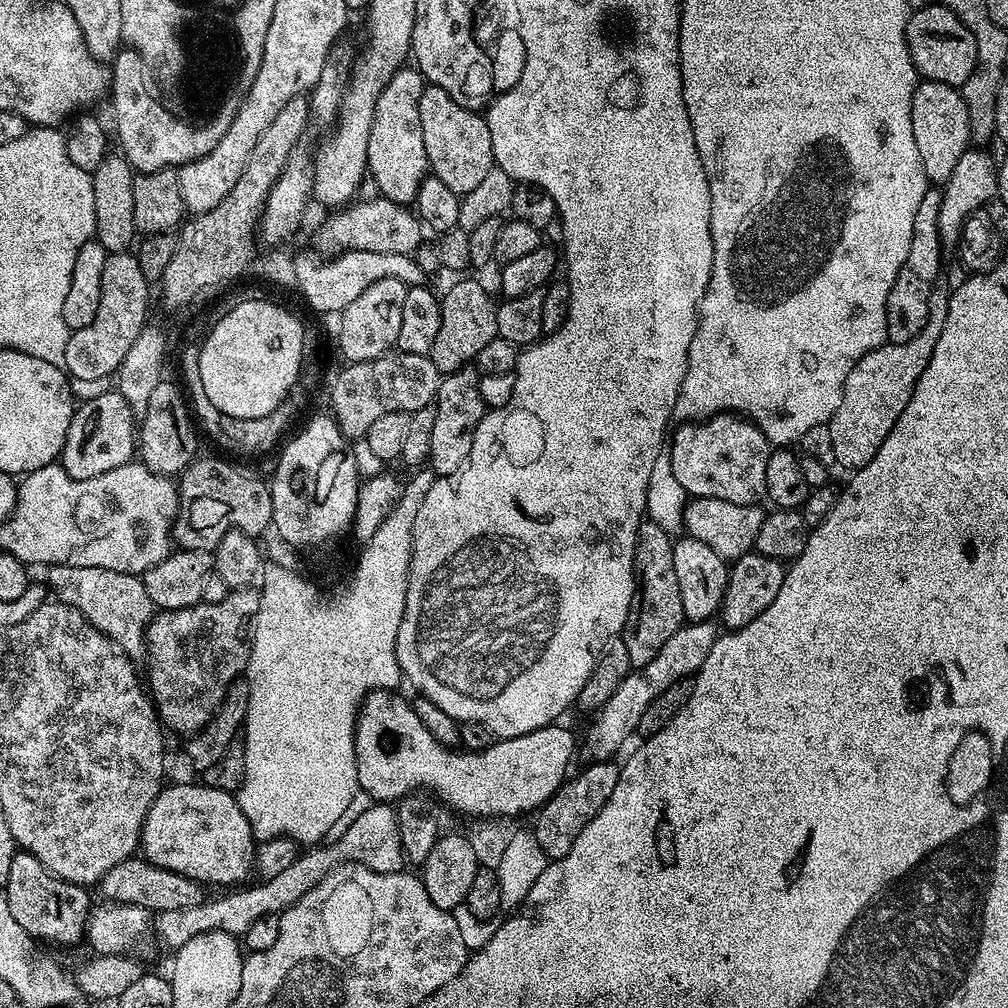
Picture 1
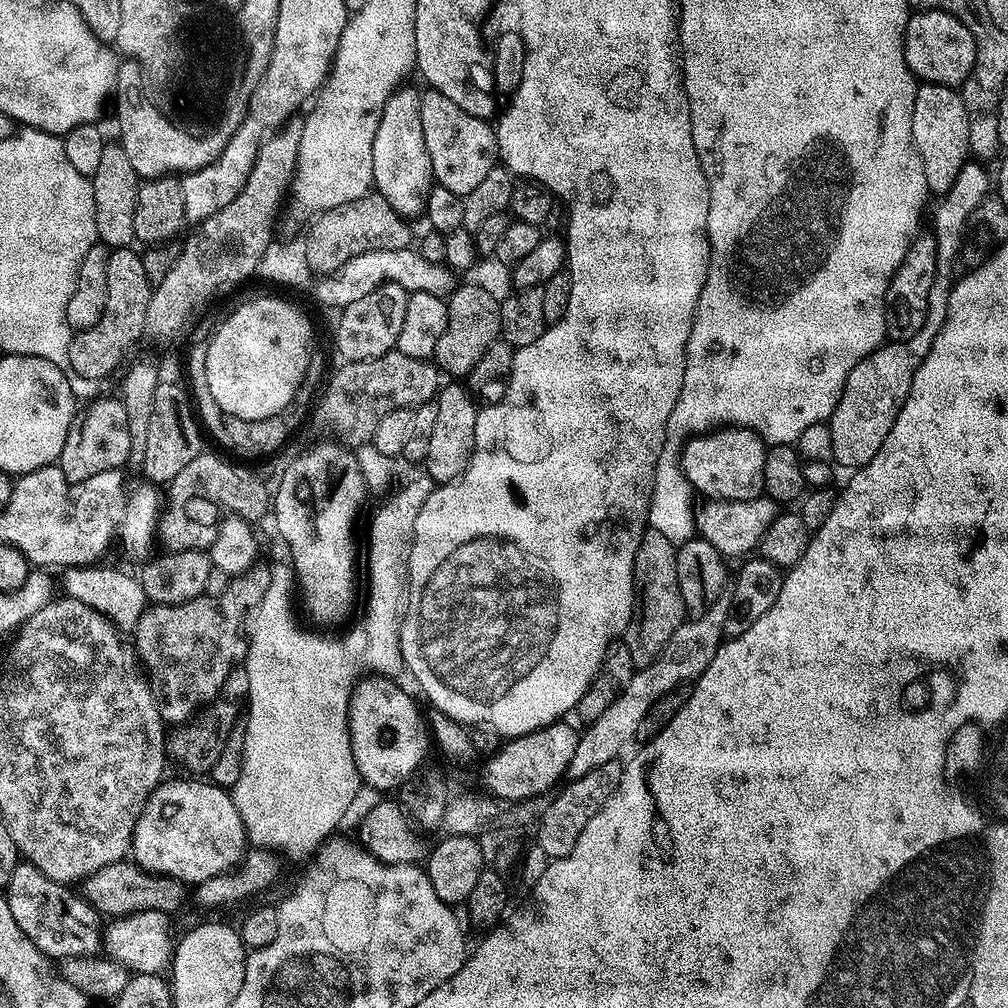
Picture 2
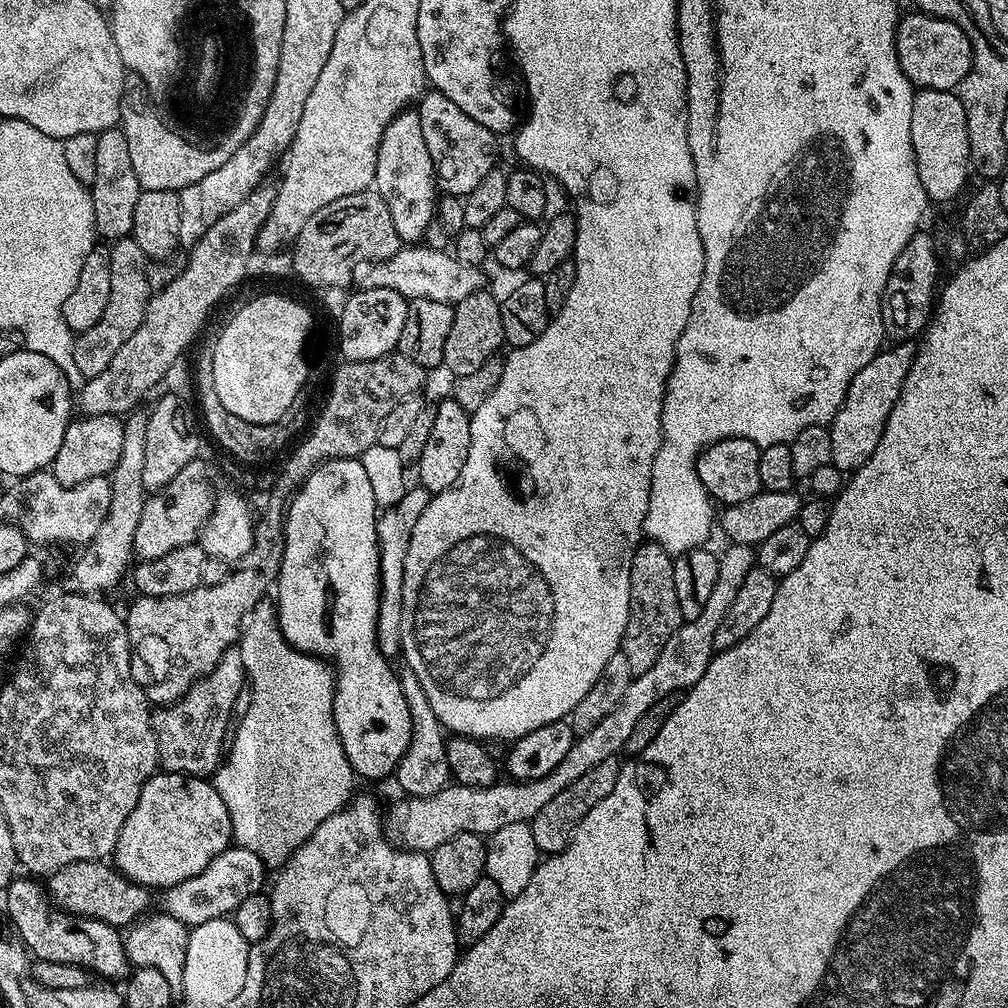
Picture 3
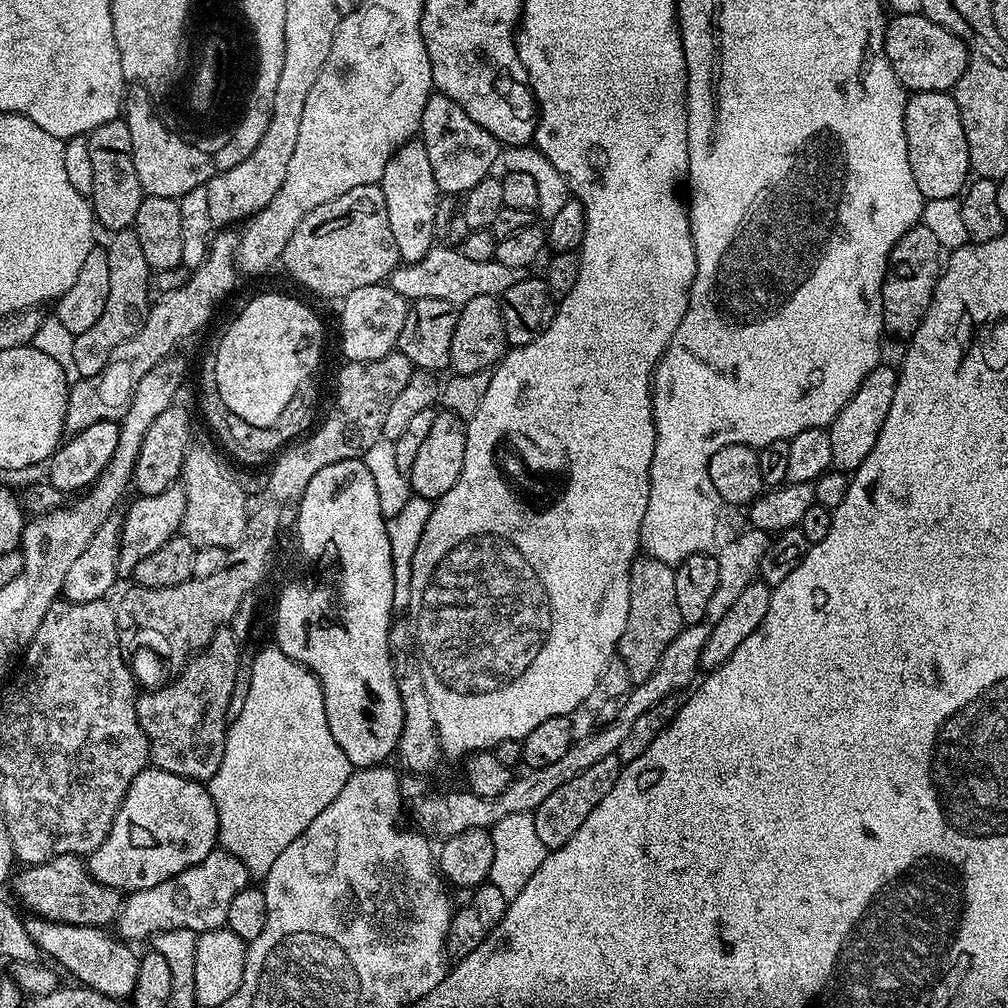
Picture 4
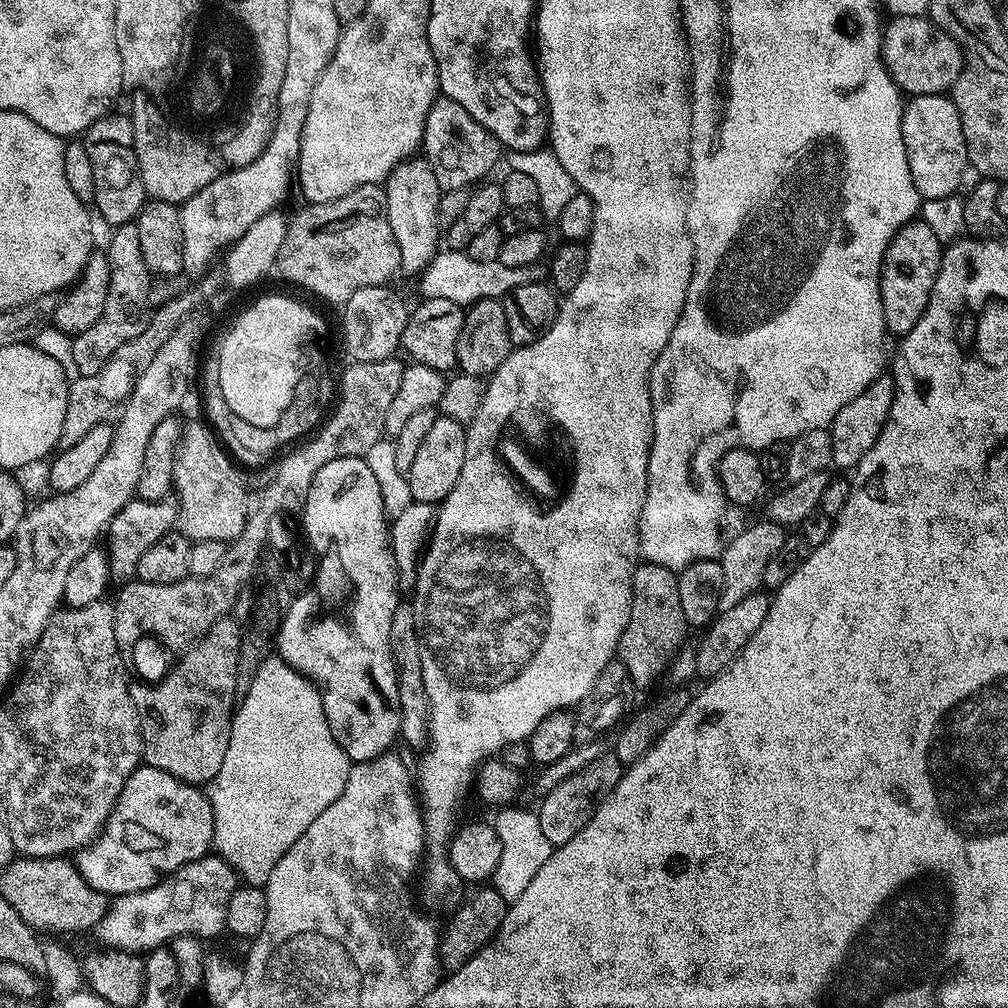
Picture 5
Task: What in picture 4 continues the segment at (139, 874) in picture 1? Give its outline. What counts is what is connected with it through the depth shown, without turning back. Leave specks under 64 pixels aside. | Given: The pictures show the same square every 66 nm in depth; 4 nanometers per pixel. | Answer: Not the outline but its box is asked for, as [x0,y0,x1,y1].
[11,856,121,928]

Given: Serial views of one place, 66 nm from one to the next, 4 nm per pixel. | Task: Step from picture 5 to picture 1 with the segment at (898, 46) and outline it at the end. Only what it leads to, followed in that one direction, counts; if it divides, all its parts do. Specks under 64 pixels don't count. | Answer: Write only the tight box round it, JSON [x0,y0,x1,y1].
[906,2,976,88]

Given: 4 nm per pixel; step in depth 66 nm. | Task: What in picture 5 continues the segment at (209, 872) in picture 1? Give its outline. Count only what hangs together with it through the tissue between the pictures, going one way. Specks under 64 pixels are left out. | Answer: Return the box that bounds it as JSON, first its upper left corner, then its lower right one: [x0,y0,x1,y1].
[74,766,213,898]

